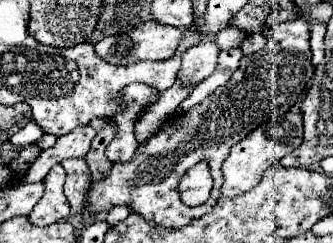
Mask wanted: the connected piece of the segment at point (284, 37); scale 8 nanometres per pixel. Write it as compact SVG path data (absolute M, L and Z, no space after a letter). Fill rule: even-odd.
M297 18L293 22L279 24L269 32L267 42L261 50L241 58L239 70L235 70L227 86L215 90L215 94L193 106L181 118L169 118L159 134L135 152L131 162L113 164L111 174L91 186L87 198L89 210L97 214L107 212L117 204L125 204L133 212L163 226L185 226L191 220L201 218L219 200L219 190L223 184L221 164L227 158L231 146L243 140L267 118L285 114L291 106L295 106L307 82L313 78L313 72L315 68L311 64L309 28L305 20ZM201 160L209 162L209 170L213 176L211 196L201 206L183 206L177 186L183 174Z

